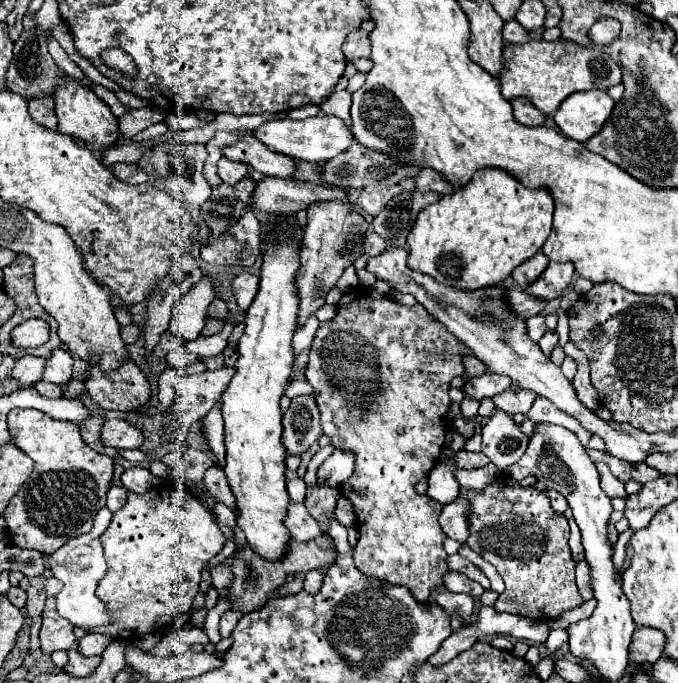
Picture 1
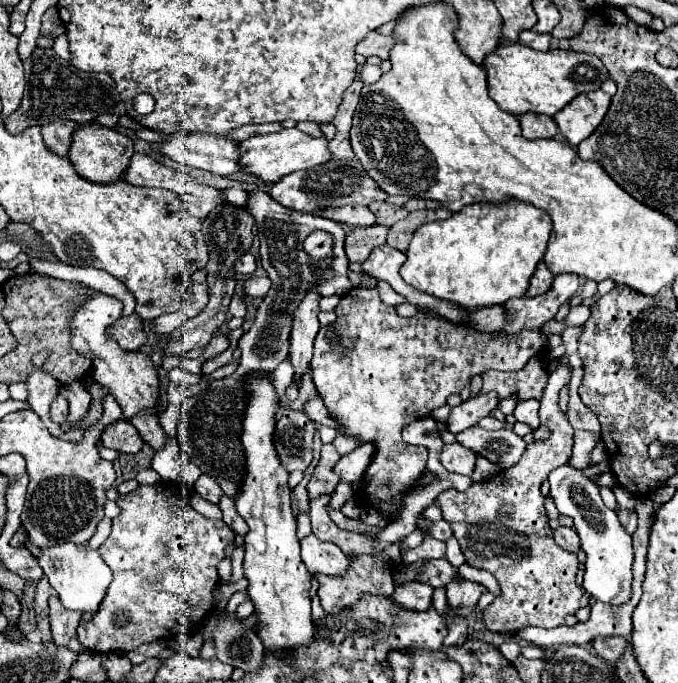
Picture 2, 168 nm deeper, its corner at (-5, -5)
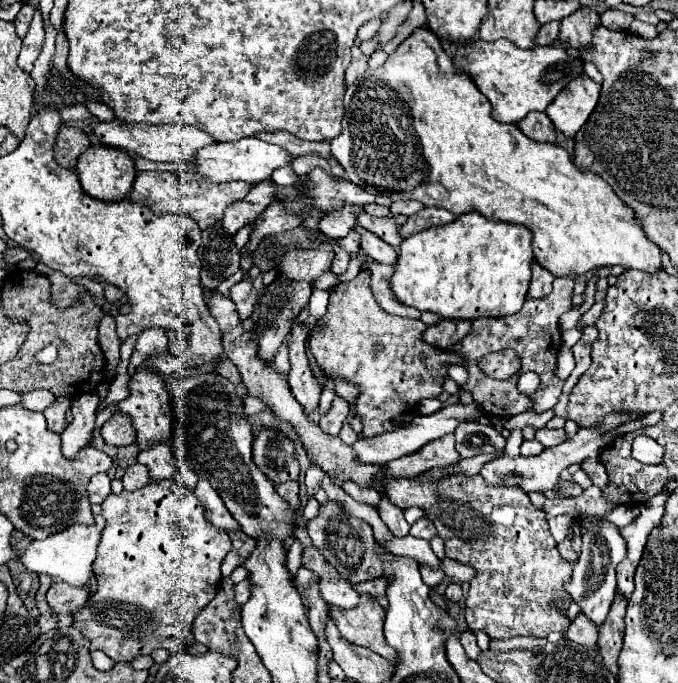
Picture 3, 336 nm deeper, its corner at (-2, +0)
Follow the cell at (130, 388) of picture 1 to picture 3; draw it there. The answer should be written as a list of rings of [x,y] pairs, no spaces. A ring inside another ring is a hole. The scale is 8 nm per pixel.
[[[156,444],[154,448],[140,452],[138,462],[148,468],[152,482],[176,478],[178,474],[178,458],[166,444]]]

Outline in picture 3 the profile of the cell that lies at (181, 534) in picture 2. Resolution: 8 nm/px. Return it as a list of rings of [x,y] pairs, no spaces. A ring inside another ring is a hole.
[[[164,480],[162,484],[150,482],[134,492],[124,490],[122,494],[110,494],[102,502],[102,516],[106,528],[102,530],[98,558],[94,562],[98,588],[90,600],[74,612],[74,628],[90,640],[90,652],[102,650],[116,662],[132,662],[136,656],[152,654],[158,648],[166,648],[170,654],[186,652],[188,646],[194,644],[194,618],[216,596],[222,580],[220,564],[232,548],[230,536],[206,520],[194,490],[178,480]]]

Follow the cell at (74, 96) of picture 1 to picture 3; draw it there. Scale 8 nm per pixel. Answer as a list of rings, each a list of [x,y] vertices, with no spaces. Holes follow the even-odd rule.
[[[92,146],[88,148],[76,166],[76,174],[80,178],[82,190],[96,200],[102,202],[120,202],[124,198],[128,198],[134,178],[136,178],[136,168],[134,162],[130,158],[130,154],[126,154],[124,150],[118,148],[106,148],[106,146]]]

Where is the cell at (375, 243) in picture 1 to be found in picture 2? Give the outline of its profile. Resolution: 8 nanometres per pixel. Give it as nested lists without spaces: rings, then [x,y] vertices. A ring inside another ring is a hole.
[[[374,225],[353,230],[345,237],[345,253],[349,261],[363,263],[371,251],[379,245],[385,245],[388,227]]]

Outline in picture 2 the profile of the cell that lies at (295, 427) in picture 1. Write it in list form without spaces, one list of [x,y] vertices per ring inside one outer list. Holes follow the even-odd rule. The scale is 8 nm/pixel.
[[[281,409],[275,429],[275,445],[285,469],[307,469],[313,461],[313,435],[315,425],[303,411]]]

